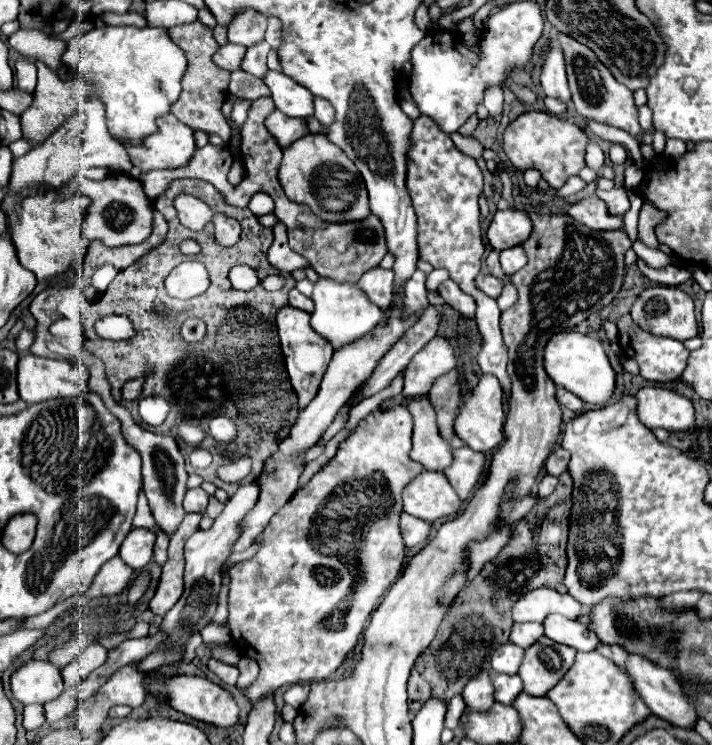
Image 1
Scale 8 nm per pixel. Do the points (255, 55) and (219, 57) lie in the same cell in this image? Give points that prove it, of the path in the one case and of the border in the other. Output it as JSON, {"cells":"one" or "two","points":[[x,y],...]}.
{"cells":"two","points":[[241,69],[242,58],[244,57],[244,54],[246,53],[247,49]]}

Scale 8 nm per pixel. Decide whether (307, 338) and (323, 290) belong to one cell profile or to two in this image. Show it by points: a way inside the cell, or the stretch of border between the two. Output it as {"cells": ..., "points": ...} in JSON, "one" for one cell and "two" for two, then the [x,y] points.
{"cells":"two","points":[[311,313],[310,324],[312,328],[318,334],[325,336],[326,340],[329,340],[335,349]]}

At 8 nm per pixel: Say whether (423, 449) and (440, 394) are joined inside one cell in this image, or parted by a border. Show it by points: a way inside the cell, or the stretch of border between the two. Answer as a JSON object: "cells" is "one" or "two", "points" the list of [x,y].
{"cells":"two","points":[[429,399],[437,414],[437,423],[439,431],[441,432],[441,435],[447,441],[450,442]]}

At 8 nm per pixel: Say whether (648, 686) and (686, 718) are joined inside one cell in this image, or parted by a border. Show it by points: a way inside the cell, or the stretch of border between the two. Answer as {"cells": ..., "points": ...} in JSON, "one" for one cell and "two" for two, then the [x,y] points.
{"cells":"one","points":[[666,702]]}

